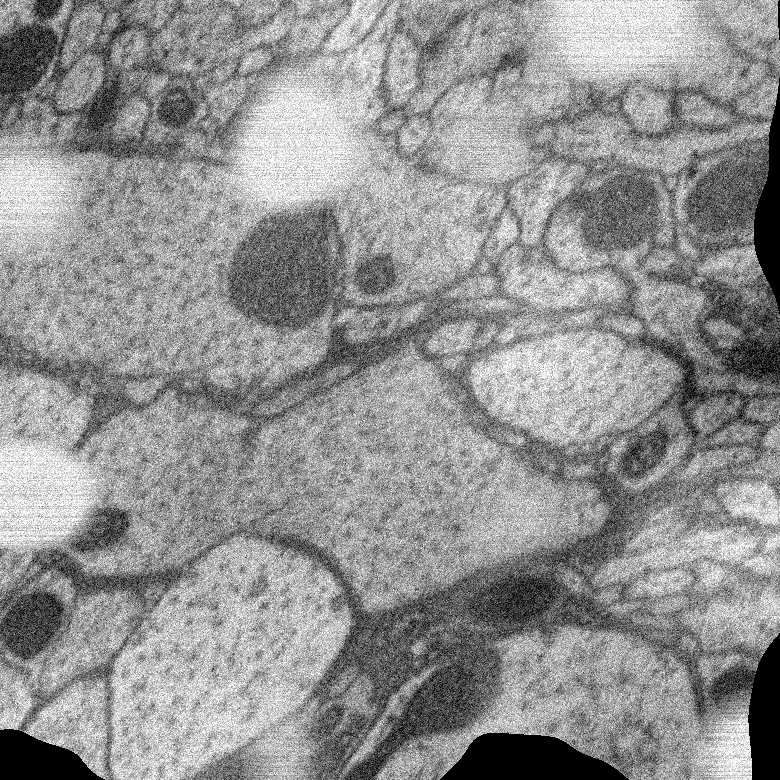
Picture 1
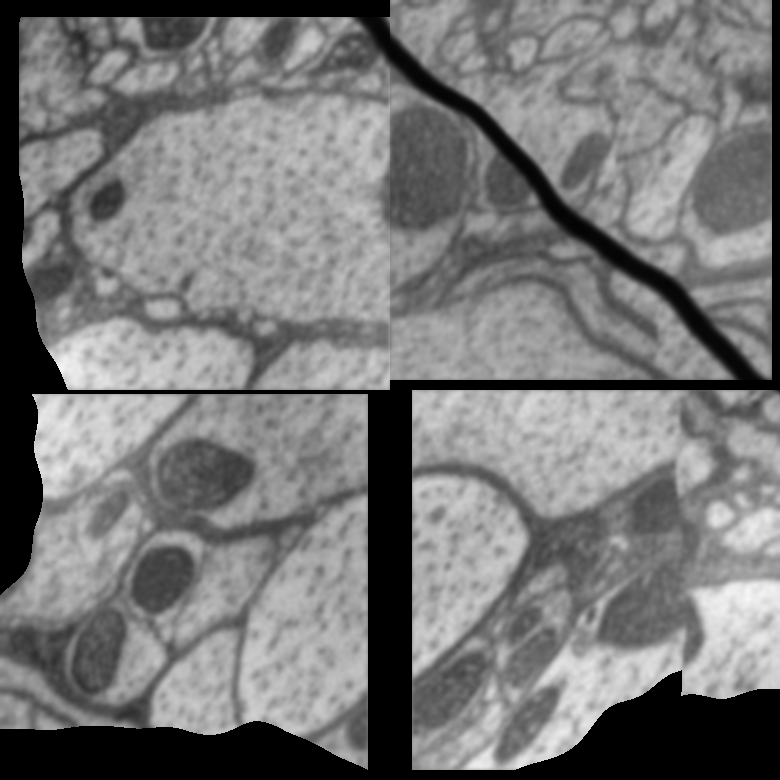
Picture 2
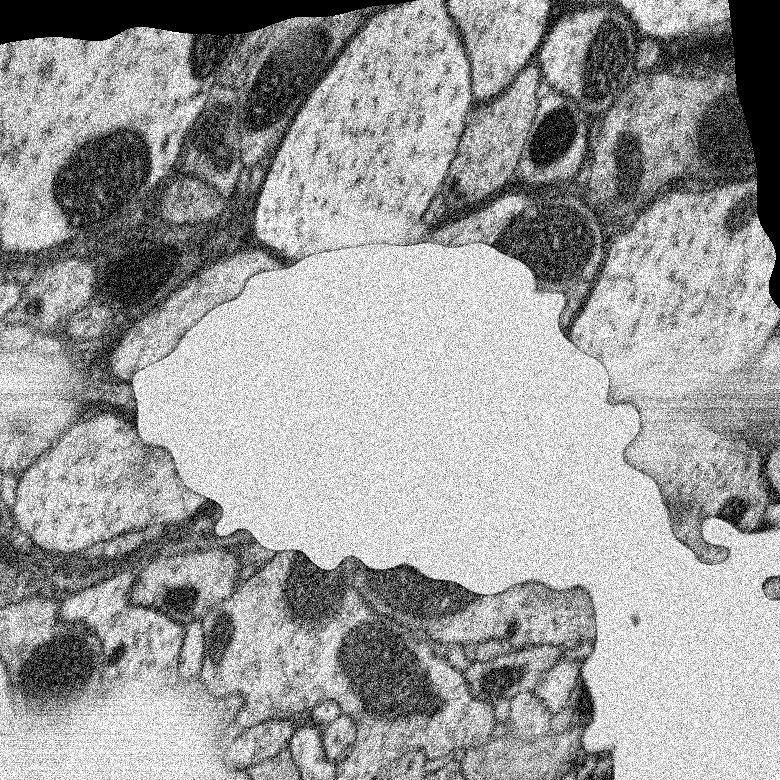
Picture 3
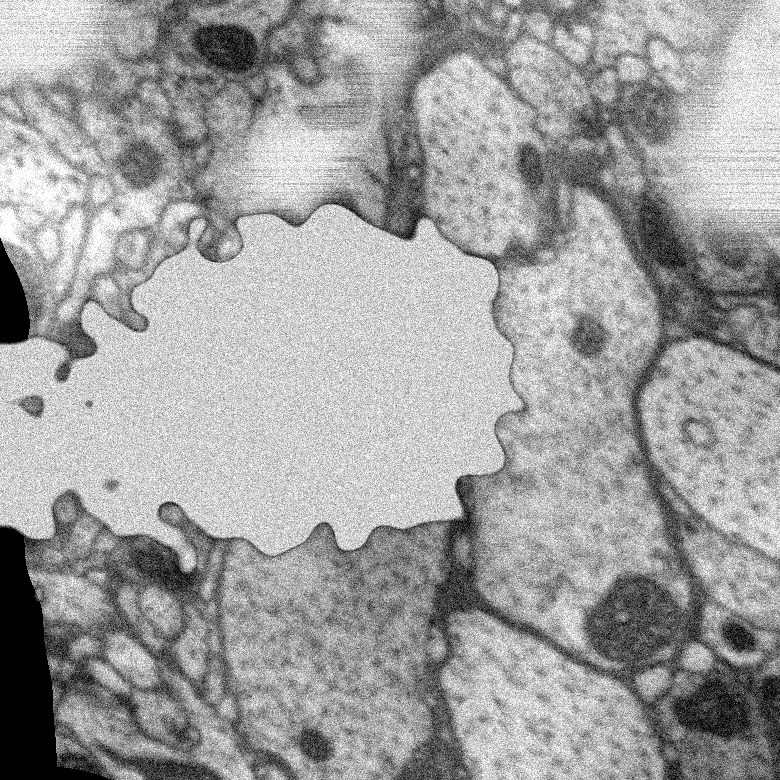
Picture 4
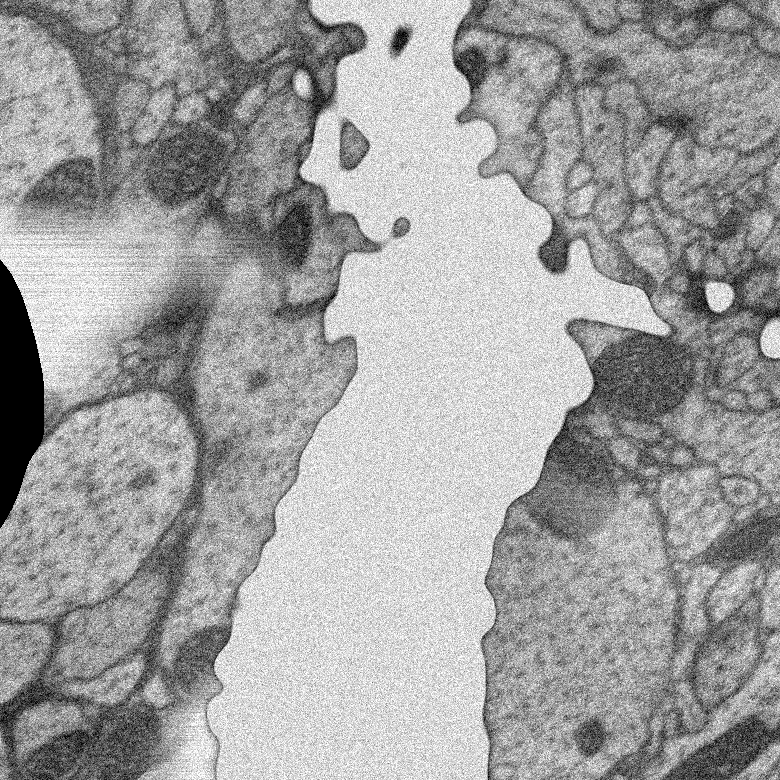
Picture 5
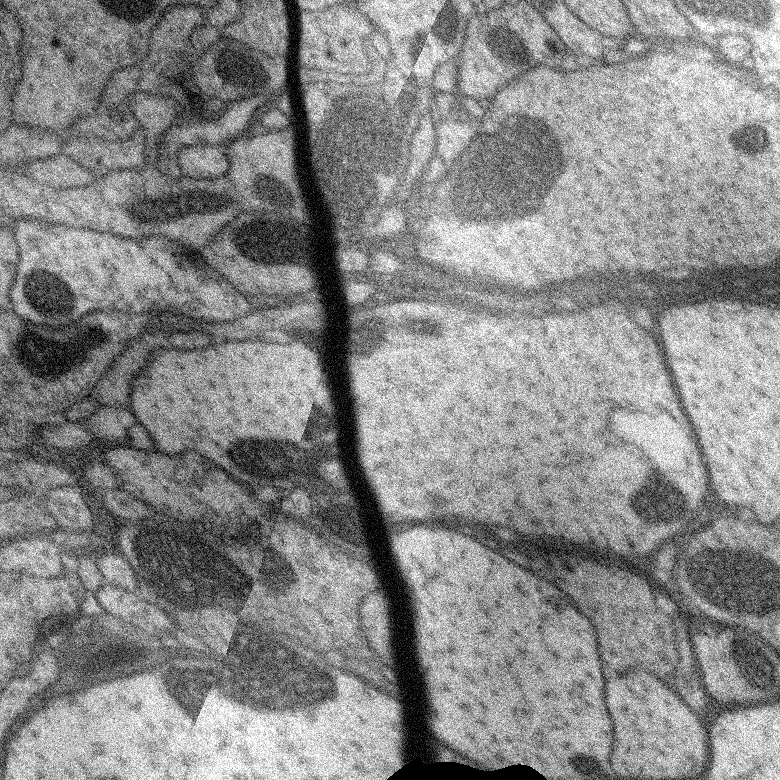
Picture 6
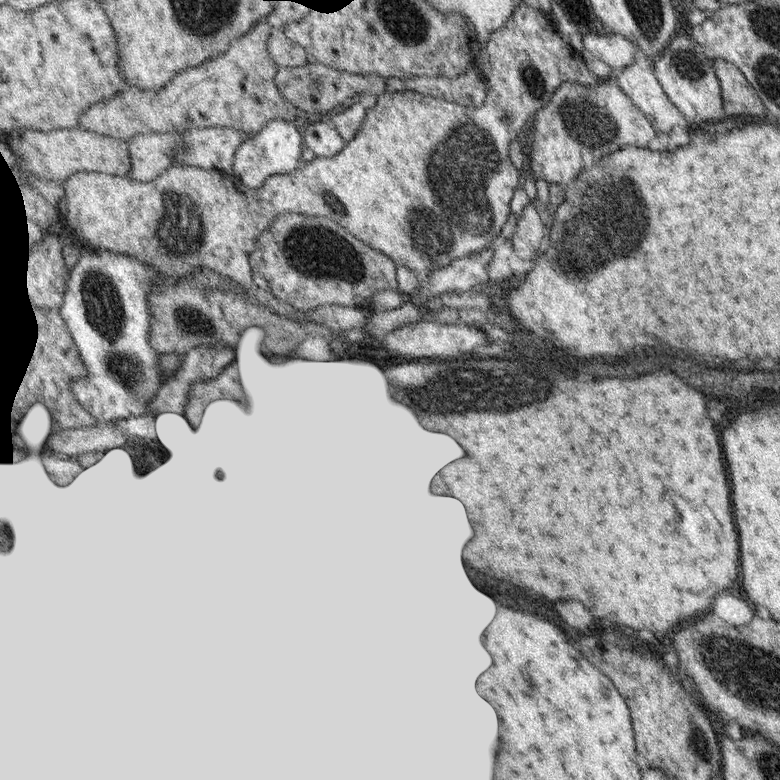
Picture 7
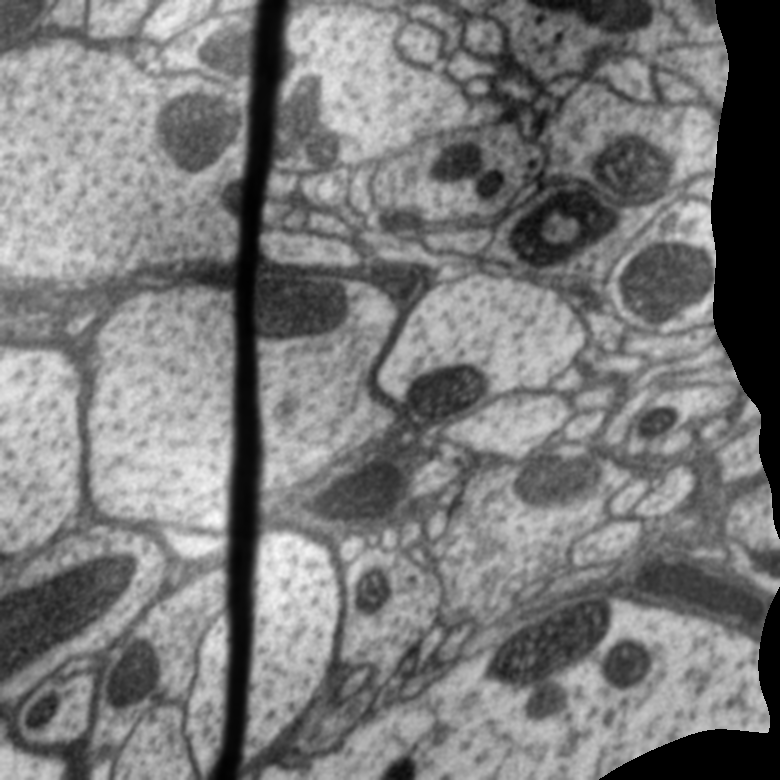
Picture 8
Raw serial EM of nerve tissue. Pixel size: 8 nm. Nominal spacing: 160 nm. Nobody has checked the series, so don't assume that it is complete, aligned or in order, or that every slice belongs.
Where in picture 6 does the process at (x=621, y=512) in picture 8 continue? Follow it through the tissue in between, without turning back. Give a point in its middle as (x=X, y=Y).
(x=116, y=570)

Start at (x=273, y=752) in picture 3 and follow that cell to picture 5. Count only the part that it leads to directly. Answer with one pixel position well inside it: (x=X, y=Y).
(x=646, y=248)

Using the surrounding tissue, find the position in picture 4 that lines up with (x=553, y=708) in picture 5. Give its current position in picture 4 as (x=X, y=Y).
(x=328, y=707)

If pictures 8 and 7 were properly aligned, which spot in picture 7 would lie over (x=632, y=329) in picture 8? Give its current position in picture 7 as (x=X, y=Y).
(x=151, y=408)

